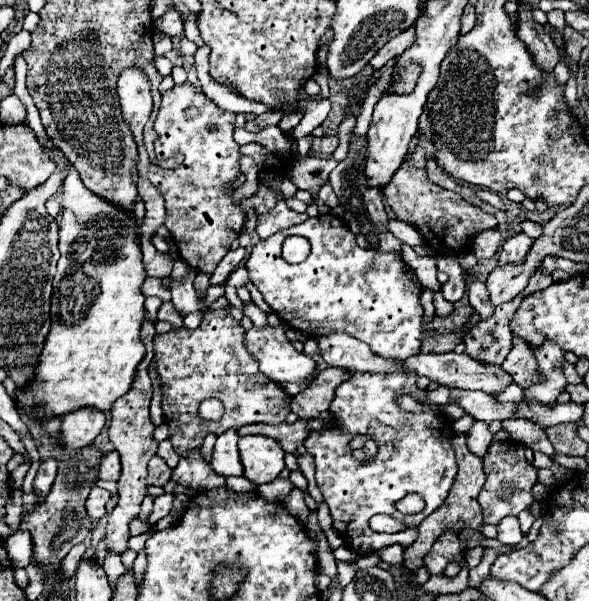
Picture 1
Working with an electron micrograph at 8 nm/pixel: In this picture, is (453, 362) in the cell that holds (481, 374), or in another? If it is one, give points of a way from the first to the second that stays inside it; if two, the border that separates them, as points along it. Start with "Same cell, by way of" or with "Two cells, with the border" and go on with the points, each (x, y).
Same cell, by way of (454, 376)

